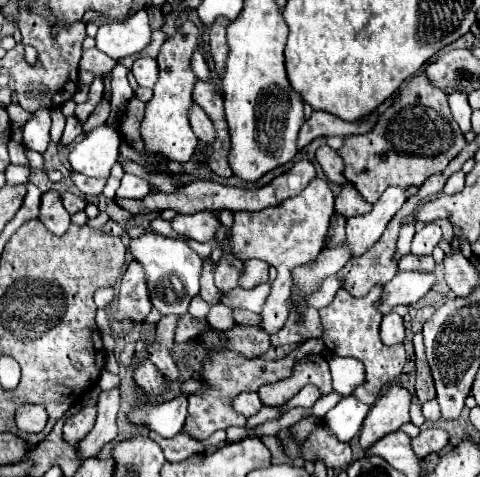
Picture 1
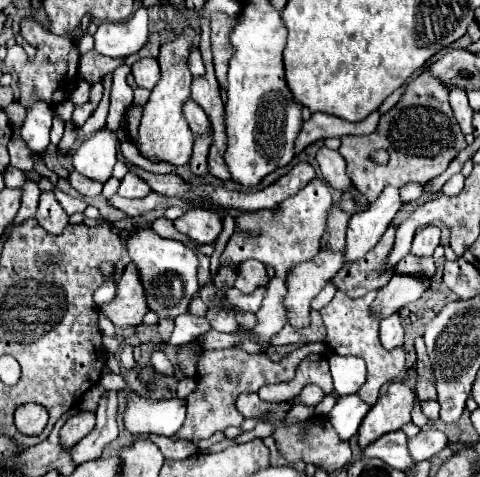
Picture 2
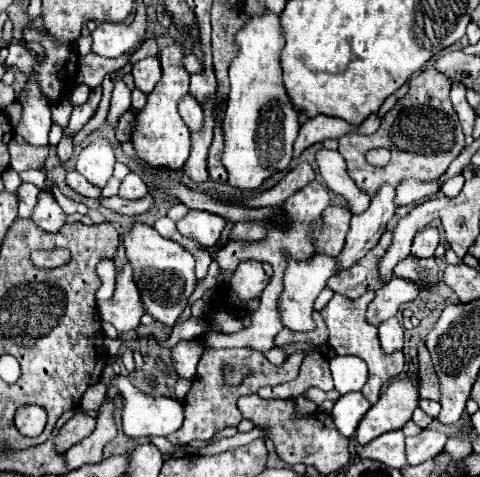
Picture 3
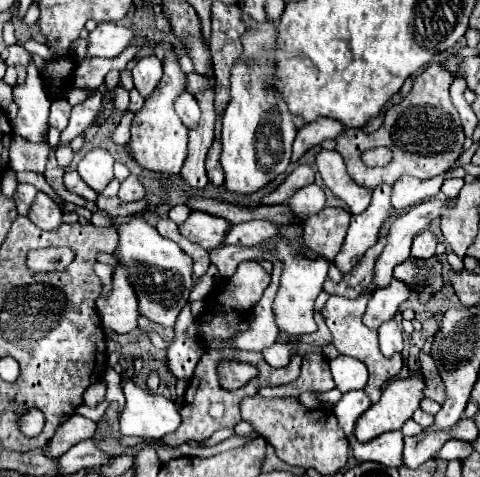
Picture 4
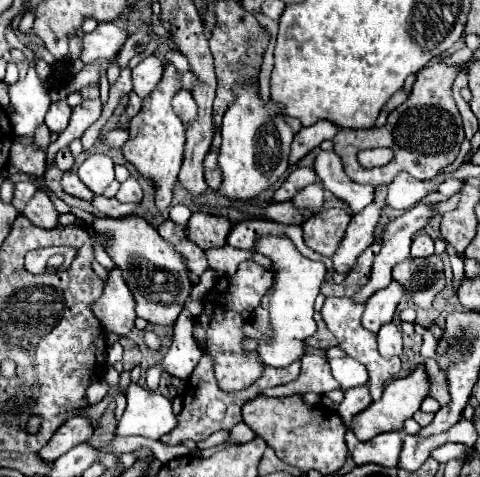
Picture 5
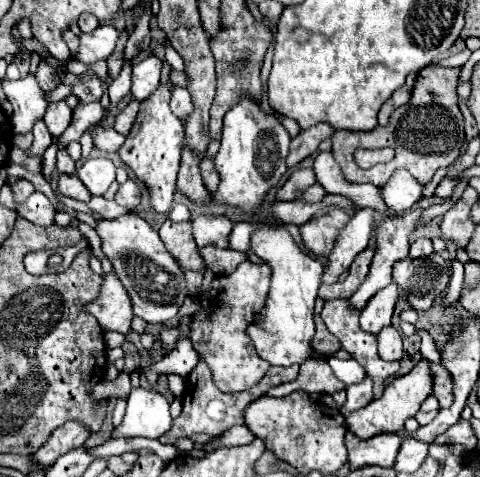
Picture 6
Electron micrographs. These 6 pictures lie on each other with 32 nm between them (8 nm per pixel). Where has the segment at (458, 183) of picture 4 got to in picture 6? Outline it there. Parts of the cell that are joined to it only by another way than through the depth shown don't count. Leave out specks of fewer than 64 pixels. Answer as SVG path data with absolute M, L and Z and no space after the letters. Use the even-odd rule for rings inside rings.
M444 178L444 180L438 184L438 188L436 188L434 196L438 196L438 198L446 200L446 198L450 198L450 196L452 196L454 186L456 186L456 180L448 180L448 178Z

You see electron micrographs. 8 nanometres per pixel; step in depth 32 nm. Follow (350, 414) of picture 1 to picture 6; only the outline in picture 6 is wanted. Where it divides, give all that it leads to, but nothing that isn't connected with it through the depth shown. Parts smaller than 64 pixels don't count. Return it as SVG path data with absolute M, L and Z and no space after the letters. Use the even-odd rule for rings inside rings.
M366 374L360 384L348 386L346 394L348 394L348 400L342 406L342 414L344 416L348 416L352 410L358 410L358 408L370 404L370 400L372 400L372 378Z

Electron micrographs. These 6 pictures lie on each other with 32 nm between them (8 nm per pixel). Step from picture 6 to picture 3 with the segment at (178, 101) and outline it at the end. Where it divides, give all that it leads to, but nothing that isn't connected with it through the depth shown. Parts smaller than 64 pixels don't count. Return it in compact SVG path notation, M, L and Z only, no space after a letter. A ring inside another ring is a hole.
M190 94L184 96L184 100L180 100L178 112L180 112L182 120L188 124L188 128L192 132L200 130L200 126L202 126L202 108L200 108L200 104Z

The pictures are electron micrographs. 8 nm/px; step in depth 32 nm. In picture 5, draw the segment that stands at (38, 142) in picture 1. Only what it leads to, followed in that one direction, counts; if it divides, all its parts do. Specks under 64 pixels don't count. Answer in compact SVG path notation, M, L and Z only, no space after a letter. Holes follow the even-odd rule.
M11 25L6 30L6 39L12 47L22 50L29 59L26 78L14 84L6 84L10 104L14 106L14 116L10 118L12 130L16 136L34 136L36 126L44 122L44 116L50 108L50 96L48 96L48 90L42 86L42 82L36 76L33 64L34 53L20 42Z

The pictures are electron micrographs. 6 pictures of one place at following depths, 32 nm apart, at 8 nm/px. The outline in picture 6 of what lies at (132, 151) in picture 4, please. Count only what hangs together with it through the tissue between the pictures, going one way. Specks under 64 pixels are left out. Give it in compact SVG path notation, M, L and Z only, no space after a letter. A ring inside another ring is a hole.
M172 84L158 86L158 90L140 104L140 112L134 122L134 128L118 150L122 162L128 168L132 168L132 172L144 186L148 186L150 204L158 214L166 214L172 206L172 196L176 190L176 174L178 174L180 154L182 154L180 142L184 138L182 120L176 118L168 106L172 88L174 88Z

